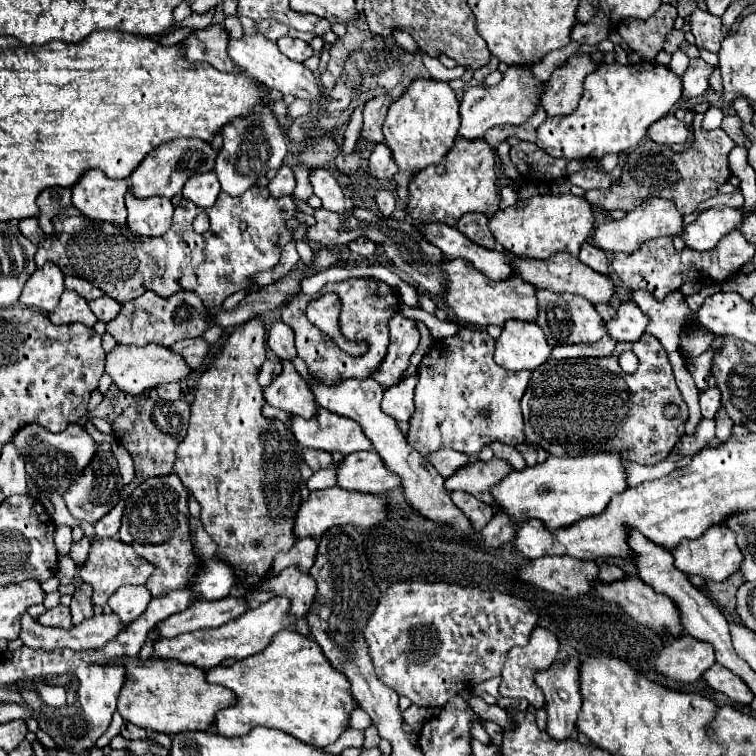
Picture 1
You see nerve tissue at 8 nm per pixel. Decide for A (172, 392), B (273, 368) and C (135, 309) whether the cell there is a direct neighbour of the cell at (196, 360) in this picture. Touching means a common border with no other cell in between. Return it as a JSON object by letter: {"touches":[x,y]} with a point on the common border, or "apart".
{"A":"apart","B":"apart","C":{"touches":[185,339]}}

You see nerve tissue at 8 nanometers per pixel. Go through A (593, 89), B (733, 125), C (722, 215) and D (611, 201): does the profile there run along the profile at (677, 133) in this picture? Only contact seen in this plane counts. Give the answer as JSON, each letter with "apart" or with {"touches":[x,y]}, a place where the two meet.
{"A":{"touches":[657,120]},"B":"apart","C":"apart","D":{"touches":[656,141]}}

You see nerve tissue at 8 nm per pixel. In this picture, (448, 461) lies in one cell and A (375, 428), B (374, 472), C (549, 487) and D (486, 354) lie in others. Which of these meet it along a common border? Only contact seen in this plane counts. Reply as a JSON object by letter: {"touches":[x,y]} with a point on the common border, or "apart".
{"A":{"touches":[435,468]},"B":"apart","C":"apart","D":{"touches":[453,449]}}

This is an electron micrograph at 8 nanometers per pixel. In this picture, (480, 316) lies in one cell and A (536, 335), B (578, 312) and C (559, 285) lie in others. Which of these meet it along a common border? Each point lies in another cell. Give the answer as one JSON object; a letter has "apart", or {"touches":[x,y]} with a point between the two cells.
{"A":{"touches":[517,319]},"B":{"touches":[538,305]},"C":{"touches":[528,281]}}

